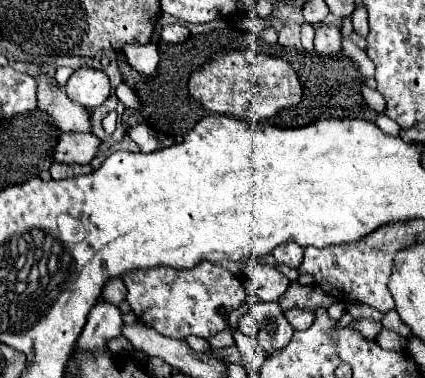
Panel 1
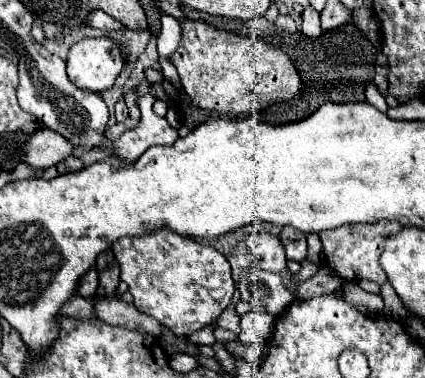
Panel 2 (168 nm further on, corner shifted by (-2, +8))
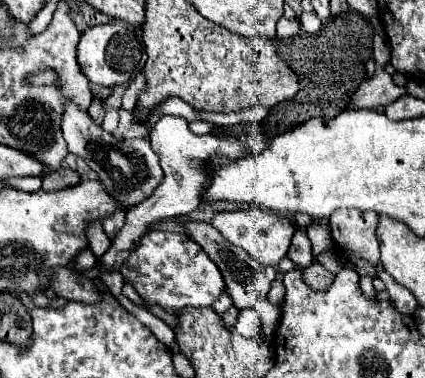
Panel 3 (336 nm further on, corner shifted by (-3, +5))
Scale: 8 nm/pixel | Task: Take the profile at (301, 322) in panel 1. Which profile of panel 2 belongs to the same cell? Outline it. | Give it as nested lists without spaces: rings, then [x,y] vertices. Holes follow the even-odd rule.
[[[319,268],[319,272],[309,278],[307,282],[301,282],[295,286],[295,298],[297,300],[311,300],[315,296],[323,296],[323,294],[331,294],[341,286],[337,274],[333,276],[333,270],[329,268]]]

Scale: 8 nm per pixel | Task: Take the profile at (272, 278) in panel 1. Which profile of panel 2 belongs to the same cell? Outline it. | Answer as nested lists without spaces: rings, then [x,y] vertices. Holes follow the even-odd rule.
[[[251,232],[251,236],[247,238],[247,246],[255,258],[257,268],[267,272],[277,272],[277,274],[287,270],[285,250],[279,238],[267,232]]]

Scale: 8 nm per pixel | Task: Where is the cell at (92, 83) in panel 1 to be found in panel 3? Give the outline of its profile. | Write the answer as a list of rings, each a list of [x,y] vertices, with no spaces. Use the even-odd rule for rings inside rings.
[[[106,23],[86,29],[80,35],[78,43],[78,63],[82,67],[82,73],[90,79],[94,85],[104,87],[116,87],[128,83],[136,73],[142,71],[146,63],[146,47],[140,35],[136,35],[132,29],[124,27],[122,23]]]

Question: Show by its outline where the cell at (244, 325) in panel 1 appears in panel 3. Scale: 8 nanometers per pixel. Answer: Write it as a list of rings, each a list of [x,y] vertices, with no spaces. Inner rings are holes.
[[[242,309],[234,329],[244,337],[262,337],[262,321],[254,309]]]

